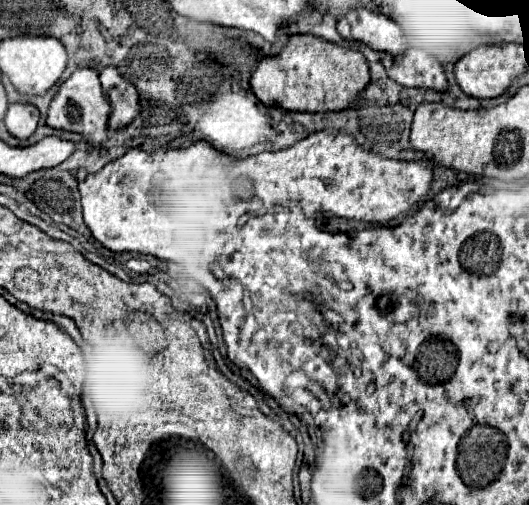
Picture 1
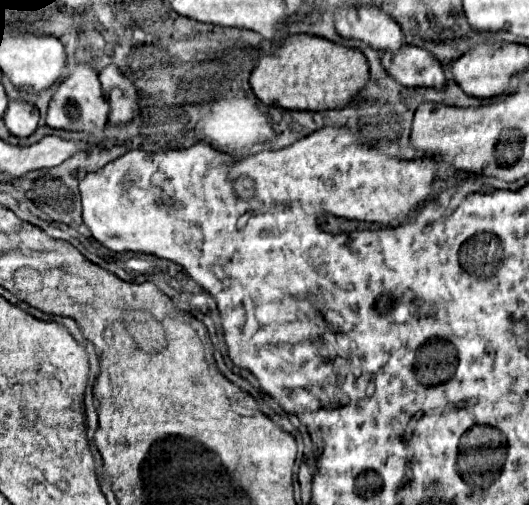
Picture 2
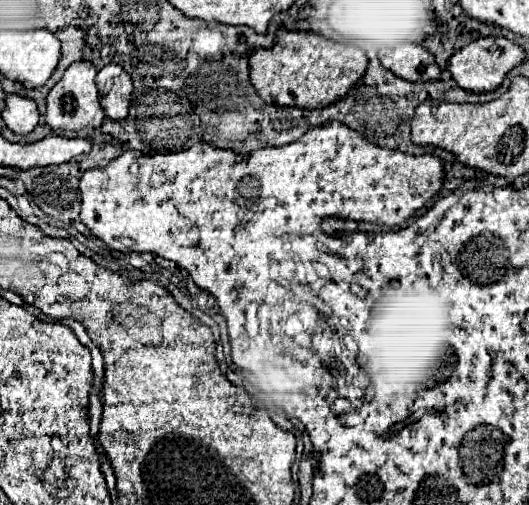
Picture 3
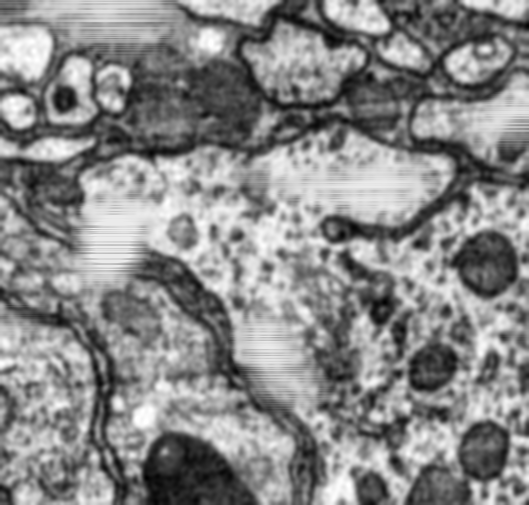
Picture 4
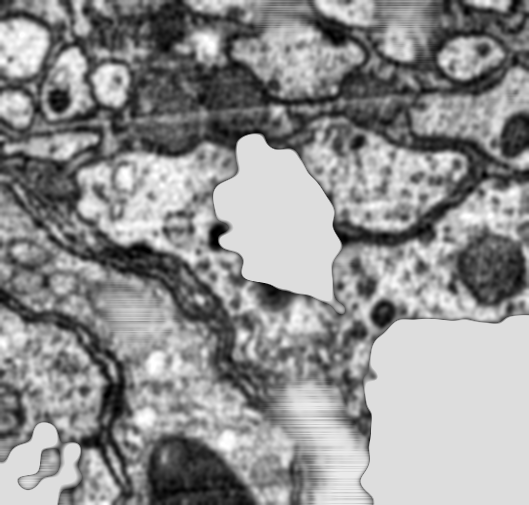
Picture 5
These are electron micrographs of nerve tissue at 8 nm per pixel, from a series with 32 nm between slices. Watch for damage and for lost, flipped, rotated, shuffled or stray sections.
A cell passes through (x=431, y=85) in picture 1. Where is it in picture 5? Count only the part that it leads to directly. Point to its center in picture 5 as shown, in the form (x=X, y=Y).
(x=395, y=44)

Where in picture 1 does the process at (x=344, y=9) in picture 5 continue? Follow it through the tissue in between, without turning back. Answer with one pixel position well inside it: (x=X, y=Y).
(x=382, y=35)

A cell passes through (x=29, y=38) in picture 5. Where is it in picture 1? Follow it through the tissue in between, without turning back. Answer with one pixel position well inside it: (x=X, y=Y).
(x=34, y=66)

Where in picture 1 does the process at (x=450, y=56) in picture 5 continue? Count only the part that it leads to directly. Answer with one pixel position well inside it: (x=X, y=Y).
(x=487, y=73)

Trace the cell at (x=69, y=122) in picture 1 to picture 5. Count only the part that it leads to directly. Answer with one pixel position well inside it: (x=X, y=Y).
(x=66, y=94)

